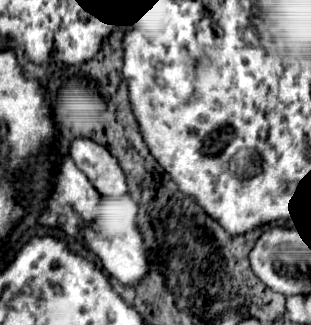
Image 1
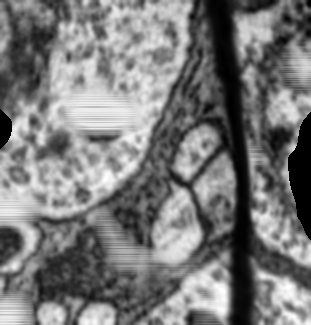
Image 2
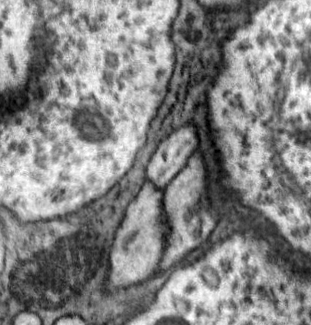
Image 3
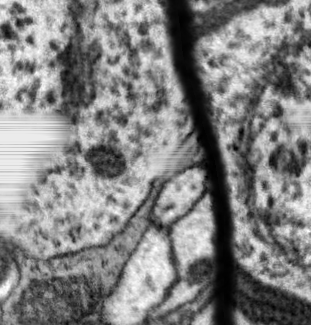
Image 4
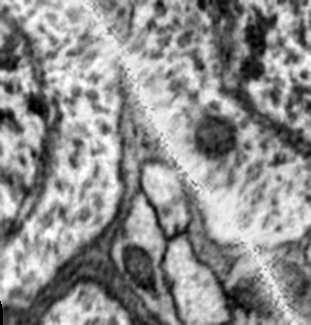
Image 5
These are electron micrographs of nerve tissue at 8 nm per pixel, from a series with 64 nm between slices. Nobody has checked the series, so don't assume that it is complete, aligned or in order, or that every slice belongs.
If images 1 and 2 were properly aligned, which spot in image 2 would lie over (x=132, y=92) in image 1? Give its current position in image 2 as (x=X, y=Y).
(x=174, y=60)

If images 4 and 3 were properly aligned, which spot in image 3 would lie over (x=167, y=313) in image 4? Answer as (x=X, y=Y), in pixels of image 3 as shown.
(x=138, y=294)

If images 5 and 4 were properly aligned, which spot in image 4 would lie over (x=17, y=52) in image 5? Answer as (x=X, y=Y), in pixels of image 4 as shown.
(x=273, y=72)

